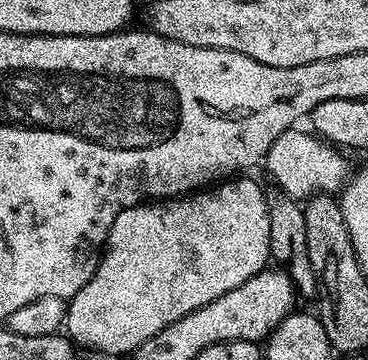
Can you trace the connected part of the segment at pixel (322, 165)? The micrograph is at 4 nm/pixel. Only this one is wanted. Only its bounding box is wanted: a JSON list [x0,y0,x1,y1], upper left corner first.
[263,127,350,199]

